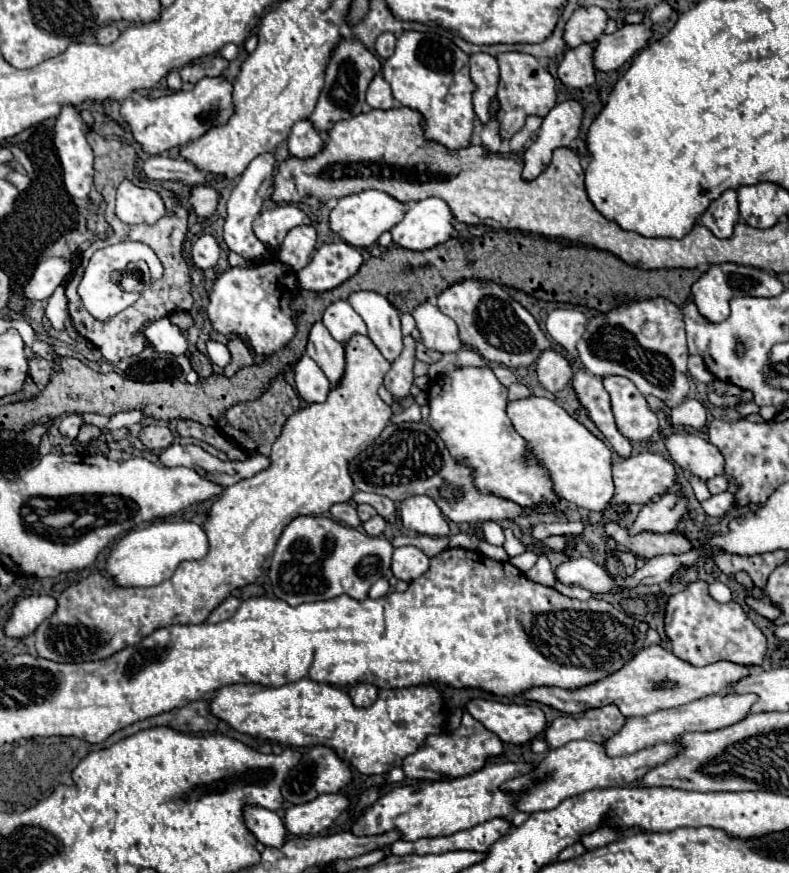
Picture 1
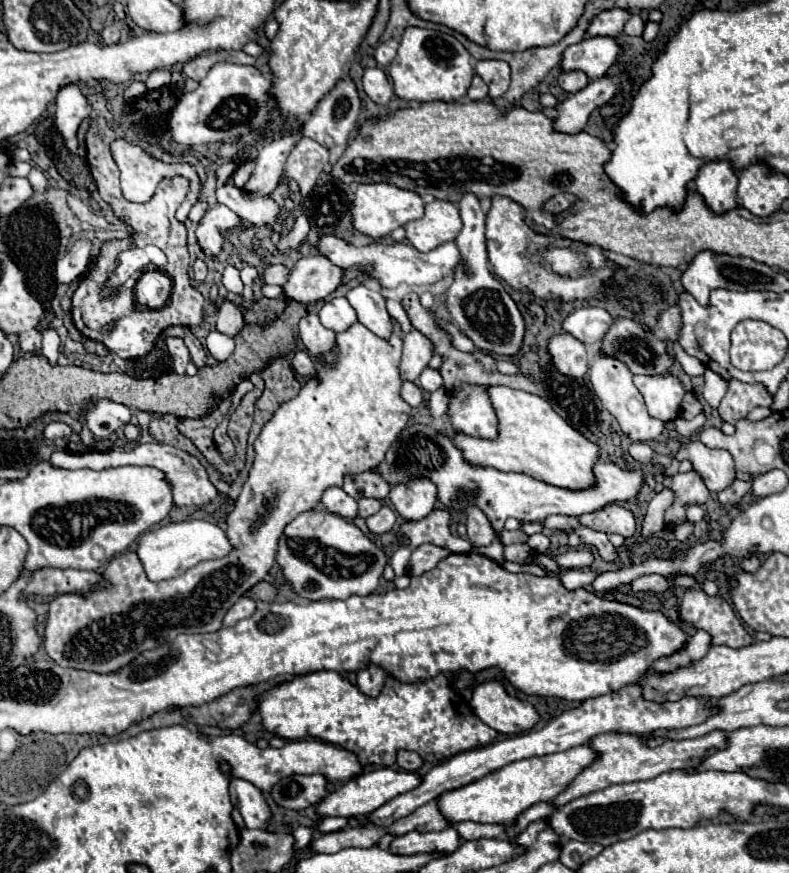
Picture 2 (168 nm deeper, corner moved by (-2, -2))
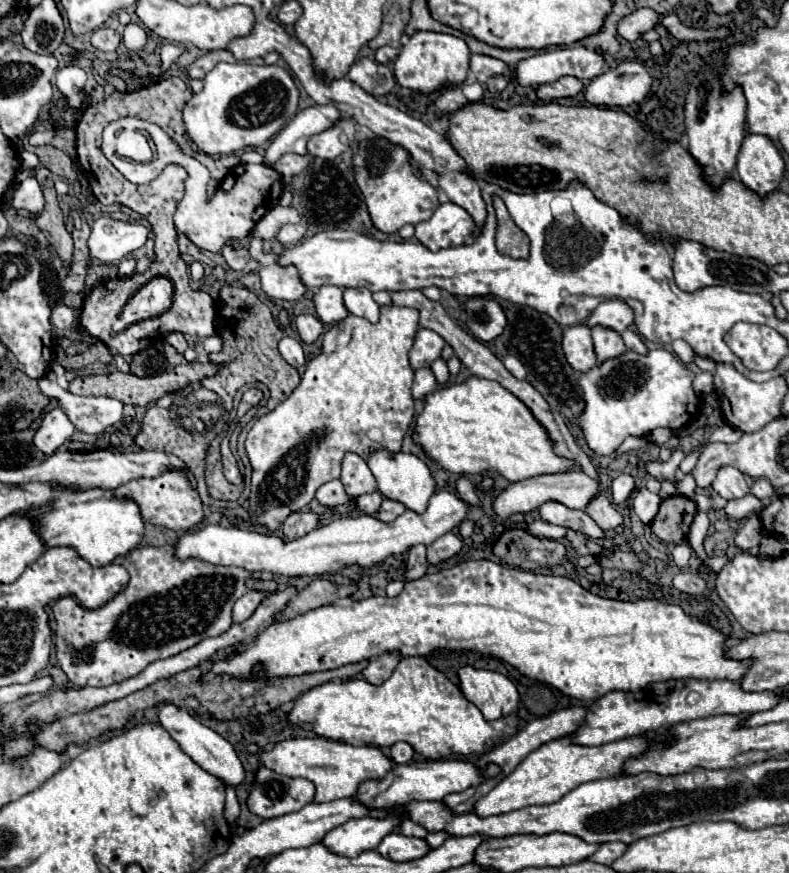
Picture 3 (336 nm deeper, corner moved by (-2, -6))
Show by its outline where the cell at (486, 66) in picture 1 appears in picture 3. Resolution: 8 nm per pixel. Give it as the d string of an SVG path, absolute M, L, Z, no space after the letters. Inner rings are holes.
M471 80L471 82L465 82L461 88L463 88L463 94L467 96L469 102L479 102L479 100L483 100L483 92L485 92L485 90L483 90L483 86L481 86L479 82L473 82L473 80Z

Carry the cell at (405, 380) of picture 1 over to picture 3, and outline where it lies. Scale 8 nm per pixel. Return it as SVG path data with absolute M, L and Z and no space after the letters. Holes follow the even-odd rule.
M419 328L417 336L415 336L415 342L409 350L411 368L419 370L419 368L431 366L431 362L435 362L441 356L443 346L445 346L445 340L439 334L435 334L431 330L425 330L425 328Z

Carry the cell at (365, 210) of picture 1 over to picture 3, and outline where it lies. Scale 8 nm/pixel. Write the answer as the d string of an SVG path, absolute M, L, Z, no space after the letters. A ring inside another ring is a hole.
M381 138L361 142L359 150L353 156L353 164L363 164L357 170L357 186L365 196L373 228L385 234L395 234L405 224L415 226L419 222L429 220L431 212L435 212L439 202L437 202L437 190L429 182L419 180L417 172L411 168L407 152L395 144L385 144L385 142L387 140ZM373 164L383 164L383 168L377 172Z

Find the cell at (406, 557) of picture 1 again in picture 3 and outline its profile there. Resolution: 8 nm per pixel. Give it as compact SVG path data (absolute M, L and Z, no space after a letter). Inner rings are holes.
M453 532L443 534L431 546L427 546L427 562L431 566L437 566L437 564L453 558L461 550L461 546L463 546L463 542L457 534L453 534Z

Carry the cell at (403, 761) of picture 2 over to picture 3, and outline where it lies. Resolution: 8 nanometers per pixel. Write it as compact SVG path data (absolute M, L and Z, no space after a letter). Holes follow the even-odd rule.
M399 742L399 744L391 746L391 758L395 760L395 764L407 764L413 758L413 748L405 742Z

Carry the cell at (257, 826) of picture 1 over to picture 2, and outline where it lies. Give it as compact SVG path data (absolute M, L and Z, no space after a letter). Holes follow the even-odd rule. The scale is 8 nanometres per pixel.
M223 762L223 764L219 764L219 768L223 774L229 776L231 802L241 812L245 826L247 828L265 828L267 820L271 818L271 812L269 812L269 806L267 806L261 790L243 778L231 776L229 764Z

